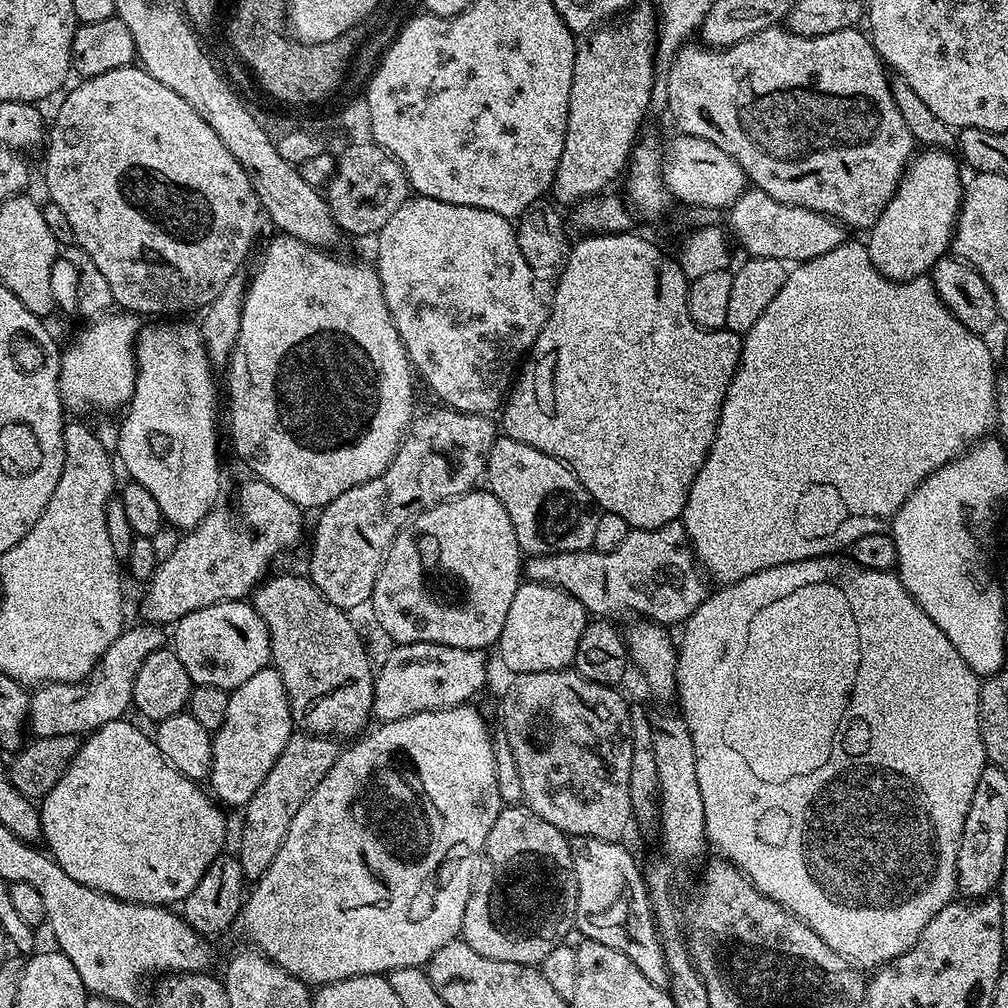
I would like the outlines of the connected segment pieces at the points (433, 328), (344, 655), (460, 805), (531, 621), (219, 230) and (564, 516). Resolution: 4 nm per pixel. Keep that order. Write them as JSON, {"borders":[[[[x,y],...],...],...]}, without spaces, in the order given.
{"borders":[[[[416,194],[405,200],[402,206],[398,206],[398,210],[394,210],[394,214],[390,214],[390,222],[386,222],[386,226],[382,226],[380,231],[375,233],[375,240],[376,262],[374,262],[374,269],[380,276],[381,286],[384,290],[384,302],[392,316],[393,324],[401,336],[401,342],[408,352],[409,362],[418,373],[419,379],[421,376],[432,387],[432,392],[440,399],[437,401],[441,405],[454,408],[458,412],[492,414],[496,407],[497,411],[505,403],[506,393],[514,380],[514,373],[538,338],[538,334],[544,325],[544,319],[548,316],[545,301],[543,304],[540,301],[539,294],[536,293],[535,279],[537,277],[518,248],[513,221],[509,217],[499,216],[490,210],[458,206]]],[[[307,575],[274,576],[265,579],[251,593],[250,603],[268,627],[268,641],[272,651],[270,664],[279,671],[284,683],[293,725],[301,733],[313,736],[359,737],[369,727],[368,720],[373,719],[374,664],[372,668],[355,626],[348,621],[349,613],[324,599]]],[[[465,702],[455,708],[435,708],[376,726],[380,728],[373,727],[353,743],[357,743],[353,748],[345,752],[343,749],[337,755],[326,778],[322,778],[306,802],[298,806],[298,814],[294,814],[294,822],[290,822],[290,830],[286,830],[286,838],[274,862],[270,862],[270,870],[266,870],[266,874],[255,881],[253,888],[256,889],[247,893],[238,917],[239,923],[244,923],[245,934],[256,943],[253,945],[282,970],[297,976],[309,986],[323,986],[351,976],[378,976],[395,972],[397,968],[419,968],[427,965],[428,959],[442,950],[442,946],[461,935],[466,902],[470,902],[478,861],[490,834],[490,826],[494,826],[494,818],[498,818],[502,807],[494,766],[493,733],[488,732],[483,714],[472,706]]],[[[521,583],[520,589],[514,594],[514,602],[510,602],[510,610],[506,610],[506,622],[498,641],[500,660],[512,674],[567,669],[575,661],[578,642],[589,627],[588,619],[589,613],[585,611],[582,602],[563,589],[550,584]]],[[[129,66],[127,68],[115,68],[114,70],[106,70],[106,74],[98,74],[97,76],[89,76],[87,78],[81,79],[79,83],[75,85],[80,89],[80,92],[72,88],[71,91],[67,93],[65,99],[59,101],[58,106],[64,109],[64,112],[60,111],[57,107],[54,112],[54,122],[50,124],[50,131],[46,136],[46,149],[48,148],[48,153],[44,156],[44,184],[48,187],[48,197],[47,199],[51,203],[62,206],[62,214],[66,214],[66,219],[70,222],[70,230],[74,230],[74,241],[85,251],[86,254],[90,256],[93,260],[94,265],[101,272],[102,278],[106,280],[108,286],[110,286],[110,294],[112,295],[113,301],[117,305],[121,304],[123,311],[128,314],[139,314],[144,318],[152,318],[155,312],[188,312],[192,310],[203,309],[203,305],[200,300],[206,300],[209,303],[214,298],[218,298],[218,294],[222,290],[222,286],[226,286],[226,282],[230,282],[232,276],[237,275],[241,271],[240,263],[243,262],[244,258],[248,254],[248,250],[252,246],[252,238],[256,234],[256,223],[262,220],[262,209],[260,206],[260,199],[256,197],[256,190],[252,186],[252,178],[246,174],[246,170],[242,170],[242,166],[234,158],[232,150],[225,146],[222,142],[222,138],[218,138],[218,134],[214,129],[210,127],[206,120],[203,120],[199,114],[197,114],[194,109],[187,104],[178,94],[174,94],[174,90],[170,90],[166,86],[162,86],[162,82],[158,82],[153,78],[151,74],[145,72],[143,67],[140,66]]],[[[497,435],[488,455],[486,488],[510,514],[521,553],[546,556],[592,548],[594,527],[572,528],[590,509],[590,497],[564,461],[509,436]]]]}

